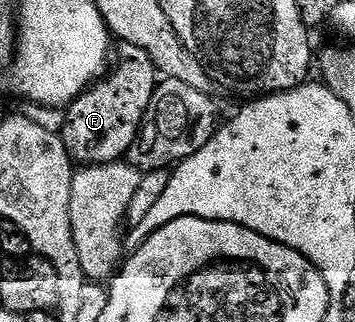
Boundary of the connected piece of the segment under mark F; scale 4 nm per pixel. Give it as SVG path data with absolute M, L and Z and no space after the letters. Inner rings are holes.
M119 43L112 70L80 93L65 109L66 121L60 135L71 161L78 166L119 163L132 142L136 142L136 134L142 129L142 119L159 83L160 76L150 55L140 50L140 46Z

